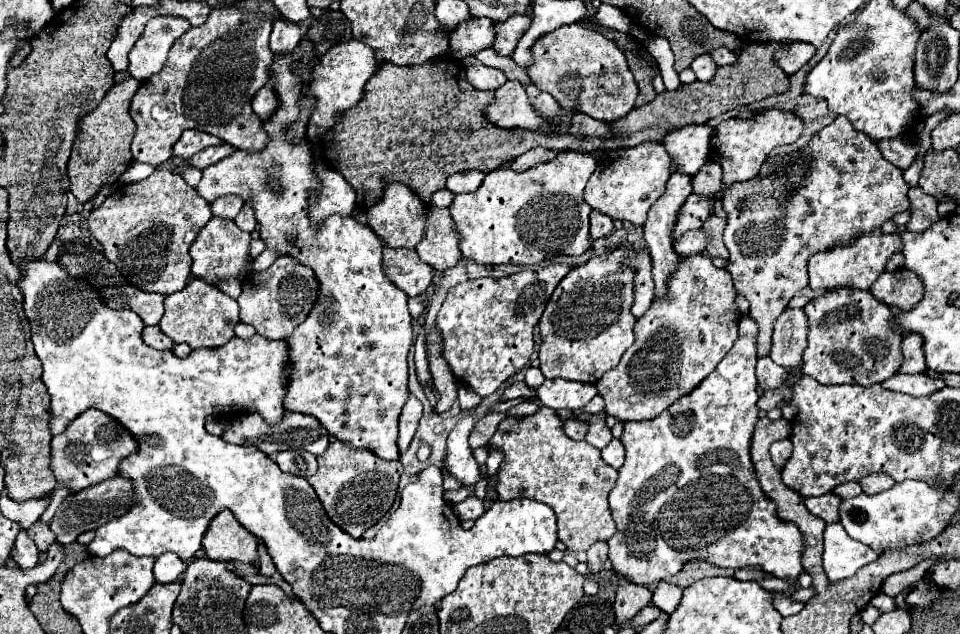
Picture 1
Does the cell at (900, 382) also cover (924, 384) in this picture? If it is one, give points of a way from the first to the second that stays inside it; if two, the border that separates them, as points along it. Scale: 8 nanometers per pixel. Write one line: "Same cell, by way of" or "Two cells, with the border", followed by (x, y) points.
Same cell, by way of (912, 379)

